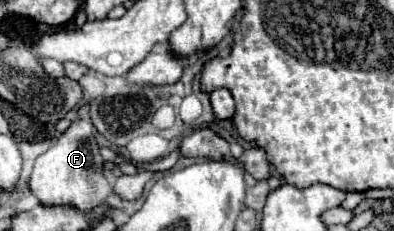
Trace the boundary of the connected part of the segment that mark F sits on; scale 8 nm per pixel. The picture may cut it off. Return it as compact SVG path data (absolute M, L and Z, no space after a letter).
M88 107L80 109L80 121L60 135L60 139L34 163L30 177L30 191L44 207L78 207L80 211L92 211L106 203L112 187L104 175L104 159L94 139L94 127L90 123Z

